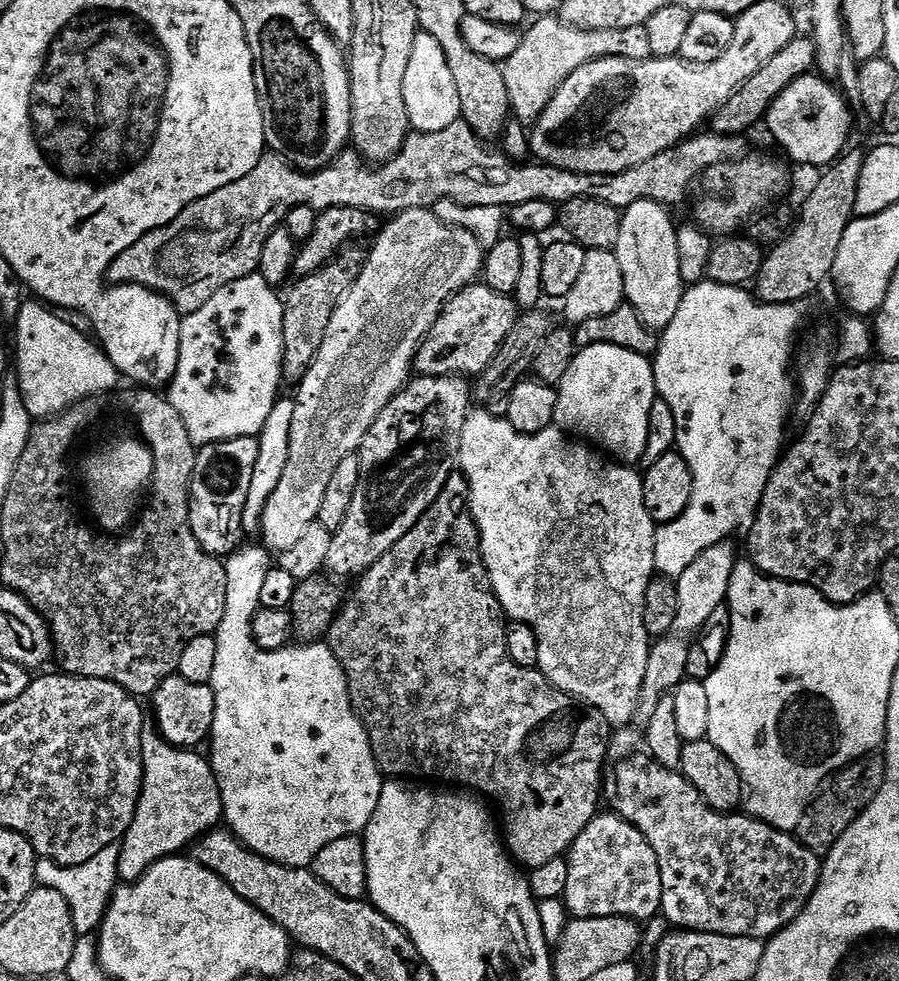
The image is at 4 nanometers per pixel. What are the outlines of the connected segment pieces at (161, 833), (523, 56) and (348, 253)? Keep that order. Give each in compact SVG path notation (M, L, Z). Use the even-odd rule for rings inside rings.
M145 723L142 730L144 781L140 801L134 822L130 822L130 830L126 830L118 844L120 853L116 874L121 881L140 880L150 866L167 856L183 853L205 832L213 831L221 823L224 803L220 797L220 787L211 763L205 757L203 760L200 754L196 750L167 744L155 723Z
M559 18L537 20L540 21L529 30L528 36L526 32L526 38L521 39L518 50L514 50L514 54L510 54L510 58L502 64L508 107L511 115L525 126L536 123L542 110L546 110L554 98L558 86L562 86L562 82L566 82L578 66L586 66L586 62L594 62L604 56L620 56L623 60L637 62L649 59L650 38L646 38L644 27L591 32L573 28Z
M349 246L329 260L322 270L297 279L296 285L289 290L284 300L284 317L282 318L282 346L284 347L284 365L282 376L292 386L299 385L308 368L314 362L318 350L322 346L322 338L326 338L326 326L330 326L330 318L334 318L334 310L340 305L347 292L358 282L364 269L365 249Z

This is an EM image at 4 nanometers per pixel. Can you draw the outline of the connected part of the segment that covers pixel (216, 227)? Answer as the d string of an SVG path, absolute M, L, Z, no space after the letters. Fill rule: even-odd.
M457 122L446 126L446 130L438 130L437 132L418 132L413 131L406 138L406 142L402 146L400 153L394 159L379 165L378 170L373 170L362 159L359 152L355 150L345 150L340 153L340 157L336 159L334 164L329 164L327 168L320 168L317 172L302 172L292 167L291 164L275 154L265 154L258 162L258 166L254 166L254 170L250 170L250 174L246 174L246 178L238 178L238 182L230 182L230 186L222 186L222 190L214 190L214 194L206 194L206 198L202 198L198 202L194 202L190 206L186 206L186 210L182 210L182 214L178 214L178 218L174 218L174 222L170 222L166 226L156 228L153 232L148 232L138 242L134 242L134 246L130 246L126 250L122 250L122 254L118 254L118 258L114 258L114 262L108 267L107 279L113 285L118 284L140 284L143 288L149 288L150 291L159 294L161 297L167 299L168 303L175 306L177 312L187 314L194 310L202 310L202 306L206 306L206 302L210 302L210 298L214 298L214 294L218 294L218 290L222 290L226 286L230 286L230 282L238 282L238 278L246 278L253 275L259 266L259 259L262 258L263 244L270 234L277 228L285 223L287 215L296 207L310 207L317 214L324 211L326 208L360 208L364 212L373 214L381 214L380 212L388 212L387 214L395 214L398 212L405 212L411 208L426 208L431 209L440 200L453 200L459 204L466 206L498 206L504 208L513 204L522 204L530 202L531 200L548 200L549 203L559 206L565 204L567 200L577 200L578 198L594 198L606 202L610 206L619 208L621 210L630 207L634 202L642 202L643 200L653 200L665 206L673 206L672 204L680 204L688 196L688 191L692 188L692 183L699 181L708 169L716 164L723 164L729 160L735 160L741 155L740 143L741 137L738 136L717 136L715 134L696 134L687 140L683 140L681 144L675 144L670 150L666 150L662 154L658 154L658 158L650 158L650 162L642 162L642 166L634 166L625 172L619 172L613 176L591 176L590 174L578 174L577 172L567 172L561 168L552 168L549 164L532 163L528 162L521 166L519 163L513 162L507 156L501 154L499 151L491 152L489 145L485 141L476 137L474 132L470 130L468 124Z

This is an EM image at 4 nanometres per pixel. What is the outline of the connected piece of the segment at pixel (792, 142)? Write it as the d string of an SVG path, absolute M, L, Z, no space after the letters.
M816 74L803 76L790 82L790 86L786 86L786 90L782 90L768 108L766 125L773 138L800 164L828 166L845 151L844 143L852 128L852 116L843 100L845 97L828 84L831 83L827 79Z

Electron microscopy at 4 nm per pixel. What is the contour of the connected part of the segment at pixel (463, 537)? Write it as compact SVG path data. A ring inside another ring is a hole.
M452 471L426 514L422 514L422 518L382 559L371 564L364 575L355 581L356 589L349 600L347 597L343 601L339 614L330 626L326 643L334 658L338 658L344 676L348 679L352 709L364 724L376 765L385 777L415 778L420 782L445 780L448 783L445 785L459 786L489 801L496 800L497 806L504 811L502 839L513 861L531 870L545 865L551 859L563 857L578 834L582 834L584 827L598 814L599 808L596 807L600 804L600 775L604 772L604 759L610 756L610 725L597 708L589 708L587 704L577 702L573 697L553 688L541 671L518 666L508 657L505 612L500 608L499 600L491 588L483 556L480 552L472 552L472 548L480 548L480 544L472 544L472 540L480 540L480 532L476 528L472 510L468 507L468 496L469 484L464 473Z

